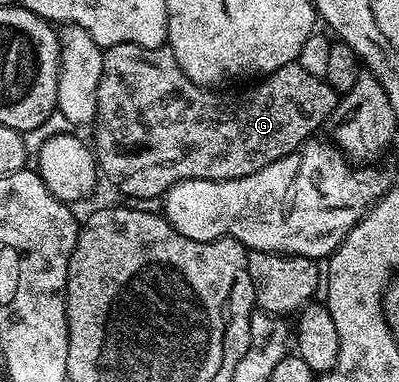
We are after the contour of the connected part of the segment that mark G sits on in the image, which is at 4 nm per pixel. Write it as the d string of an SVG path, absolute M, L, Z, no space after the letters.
M122 43L106 48L103 53L103 68L101 69L101 85L97 85L97 113L93 124L95 131L95 143L93 142L93 155L97 160L98 170L120 191L123 195L132 195L135 199L151 199L162 196L174 183L180 183L186 179L240 179L249 177L249 173L257 173L257 169L265 169L273 161L285 157L289 153L299 150L304 143L312 138L311 135L319 126L326 124L331 118L331 112L335 110L337 93L327 83L326 79L305 73L305 69L298 61L277 69L272 75L260 78L252 91L239 95L236 99L223 100L218 90L210 87L199 87L177 65L177 57L173 57L170 47L164 45L157 49L145 49L141 45Z

